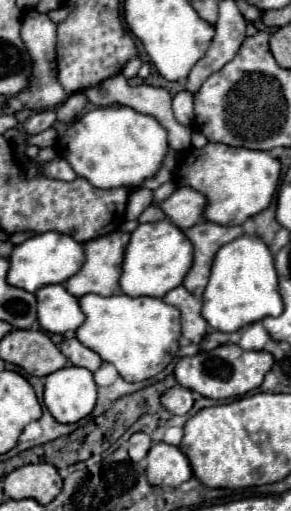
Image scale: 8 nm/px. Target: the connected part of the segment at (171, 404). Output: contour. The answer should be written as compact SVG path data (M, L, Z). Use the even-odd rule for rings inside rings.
M174 385L162 395L162 405L172 415L186 415L194 405L194 393L182 385Z

